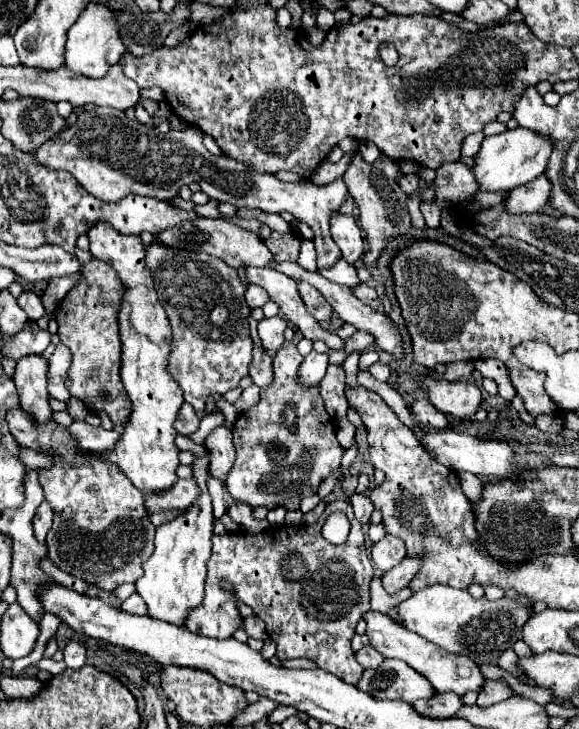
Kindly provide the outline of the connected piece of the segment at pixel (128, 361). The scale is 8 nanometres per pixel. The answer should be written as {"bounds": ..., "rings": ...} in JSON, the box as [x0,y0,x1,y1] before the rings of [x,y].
{"bounds":[87,221,183,493],"rings":[[[99,221],[95,227],[91,227],[87,237],[91,241],[91,255],[109,263],[117,271],[125,291],[117,317],[123,351],[119,377],[133,407],[121,439],[103,457],[121,467],[141,493],[165,491],[177,481],[175,469],[179,465],[179,449],[175,445],[177,431],[173,429],[173,421],[179,413],[179,407],[183,405],[183,391],[167,371],[171,353],[171,325],[153,289],[153,277],[145,263],[145,247],[141,237],[121,235],[105,221]]]}

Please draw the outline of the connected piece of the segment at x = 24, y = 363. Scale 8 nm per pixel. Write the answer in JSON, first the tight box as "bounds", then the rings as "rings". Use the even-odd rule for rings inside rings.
{"bounds":[13,357,53,425],"rings":[[[25,357],[17,361],[13,381],[19,393],[19,407],[29,411],[39,425],[49,423],[53,411],[47,393],[47,361],[43,357]]]}

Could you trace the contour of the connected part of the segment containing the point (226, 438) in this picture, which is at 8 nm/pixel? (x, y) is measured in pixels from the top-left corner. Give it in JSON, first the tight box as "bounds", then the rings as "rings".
{"bounds":[205,429,235,483],"rings":[[[215,429],[207,439],[205,447],[211,453],[211,475],[225,483],[225,477],[229,475],[229,469],[233,467],[235,461],[235,447],[231,441],[231,431],[229,429]]]}

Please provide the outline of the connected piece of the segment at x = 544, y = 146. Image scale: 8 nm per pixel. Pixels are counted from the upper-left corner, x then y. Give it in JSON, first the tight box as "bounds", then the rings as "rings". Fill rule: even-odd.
{"bounds":[473,127,553,191],"rings":[[[525,127],[507,129],[505,133],[485,137],[483,147],[477,153],[477,163],[473,167],[475,177],[481,183],[481,191],[501,191],[501,189],[509,191],[533,181],[545,171],[551,151],[553,151],[553,143],[549,137],[529,131]]]}

